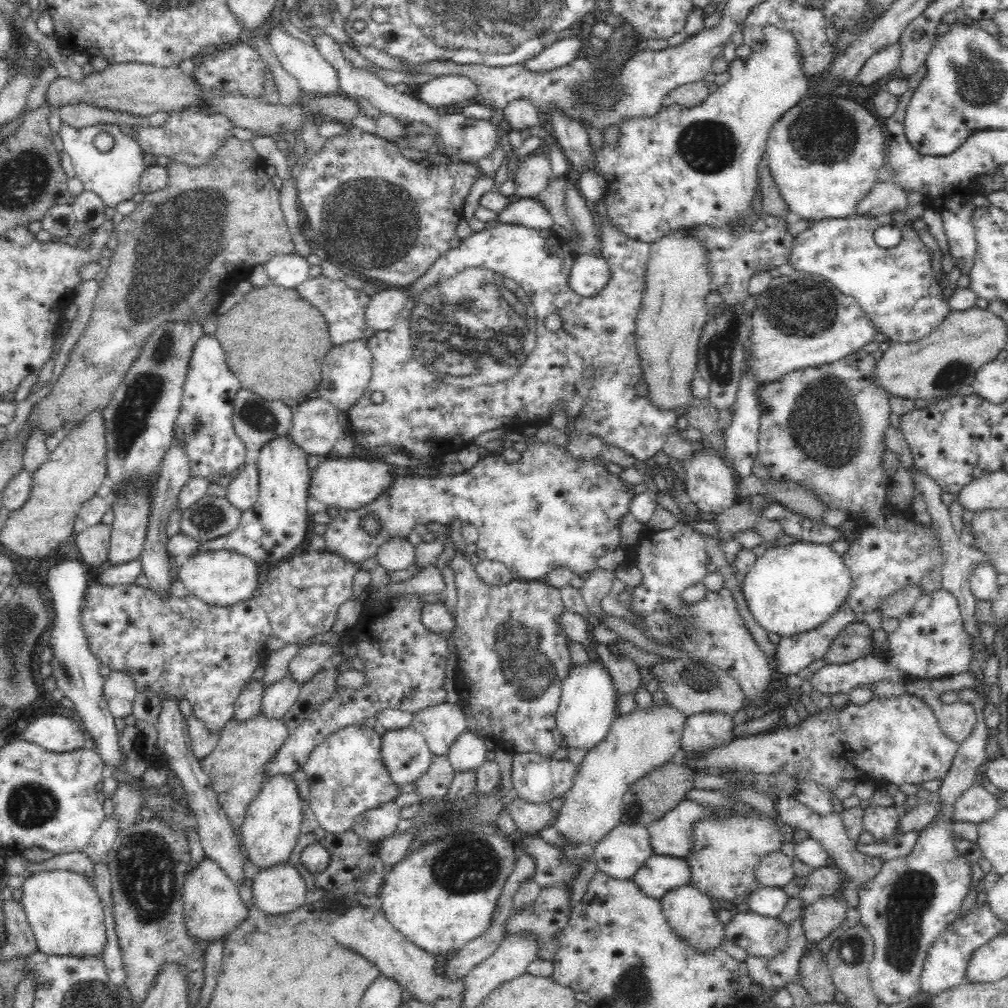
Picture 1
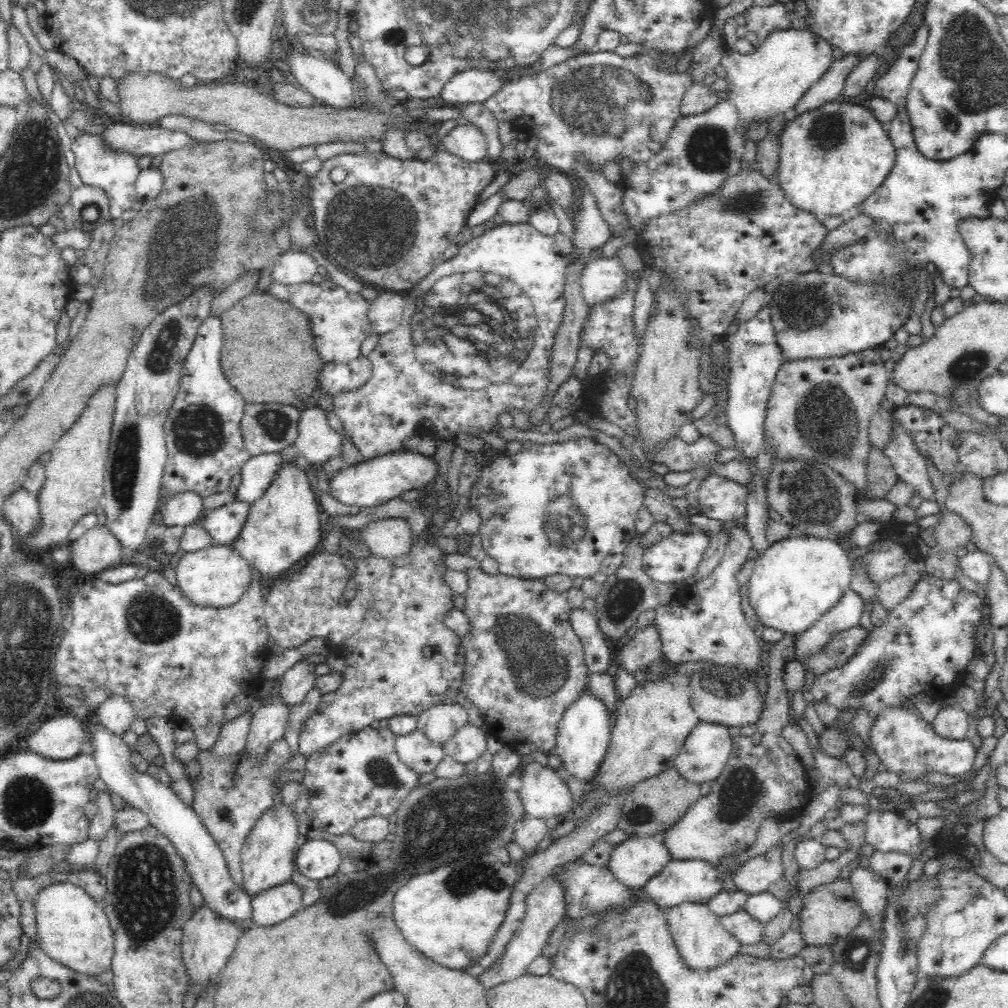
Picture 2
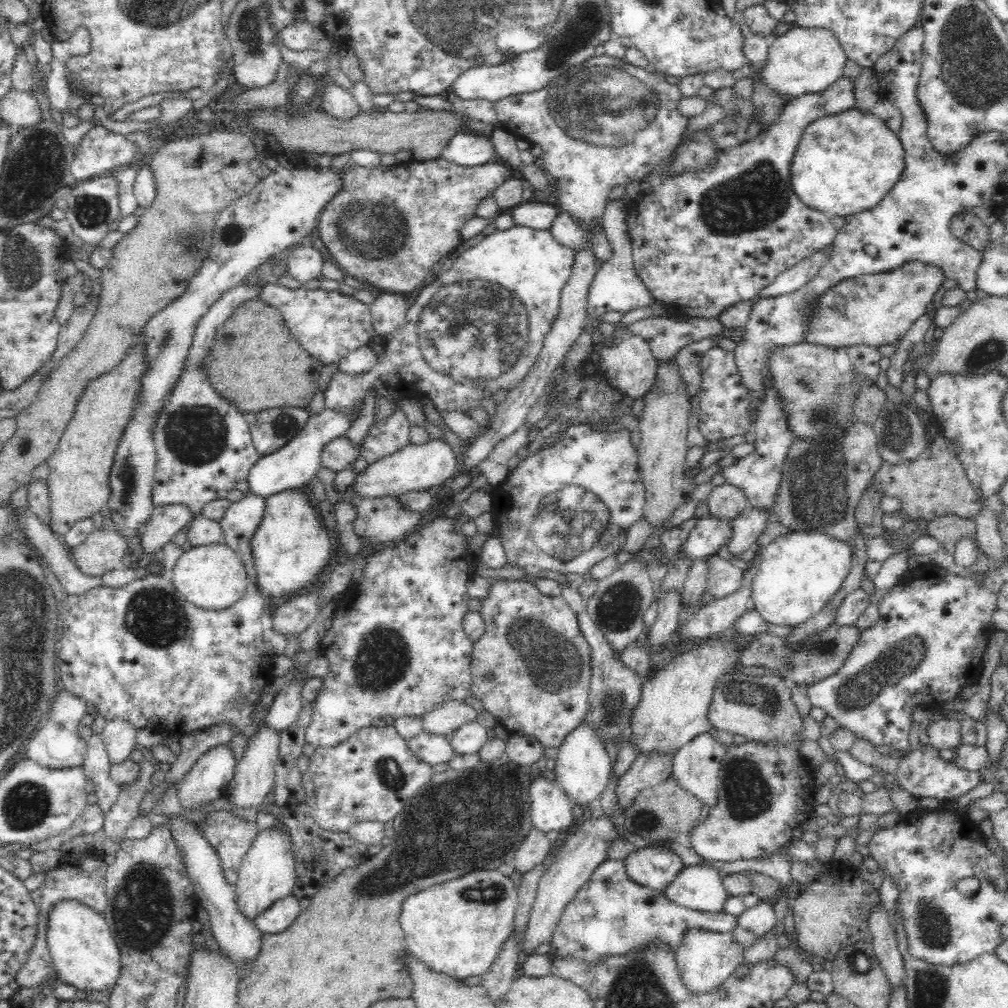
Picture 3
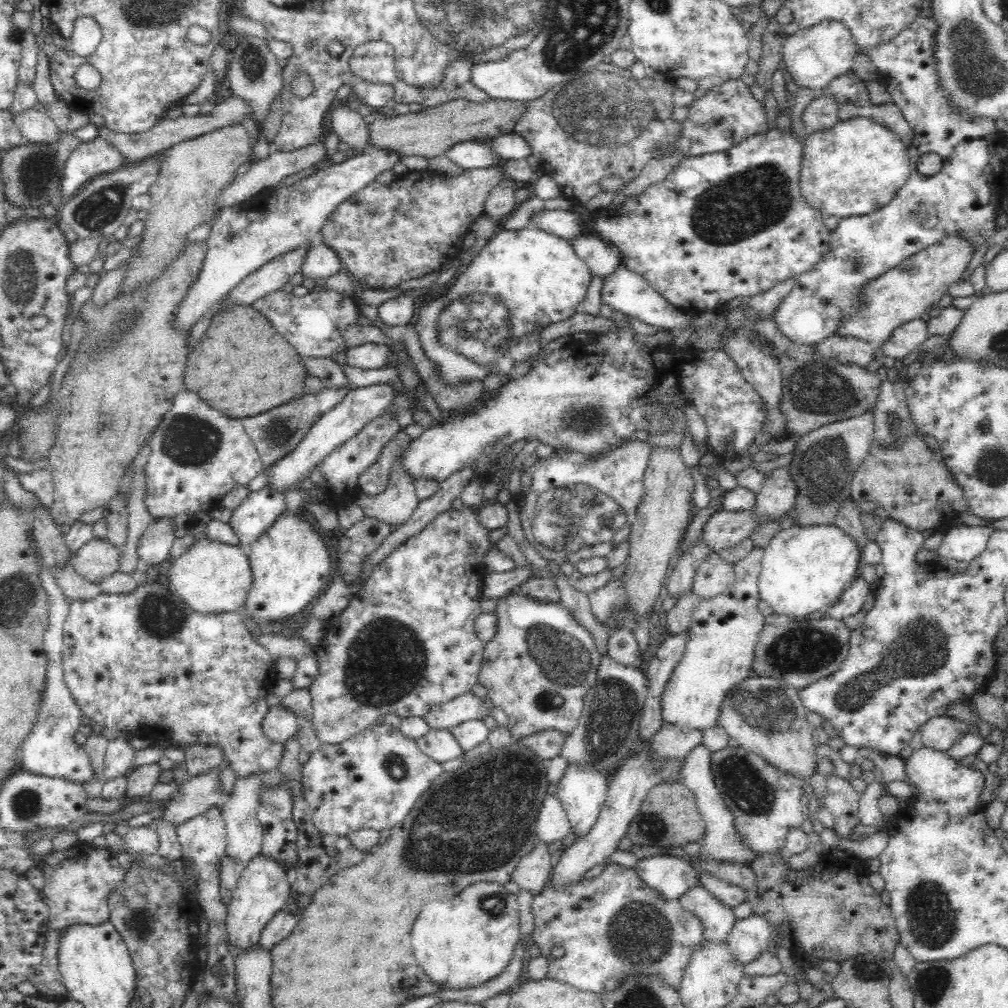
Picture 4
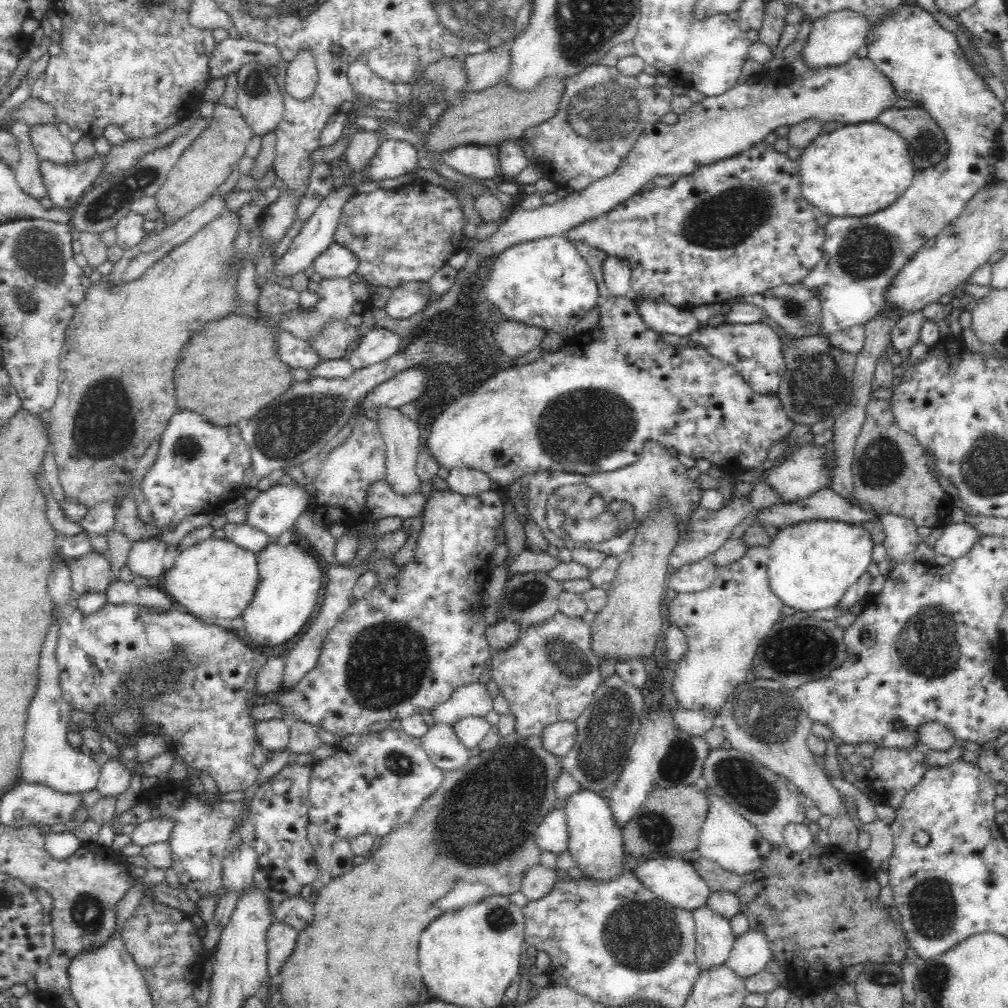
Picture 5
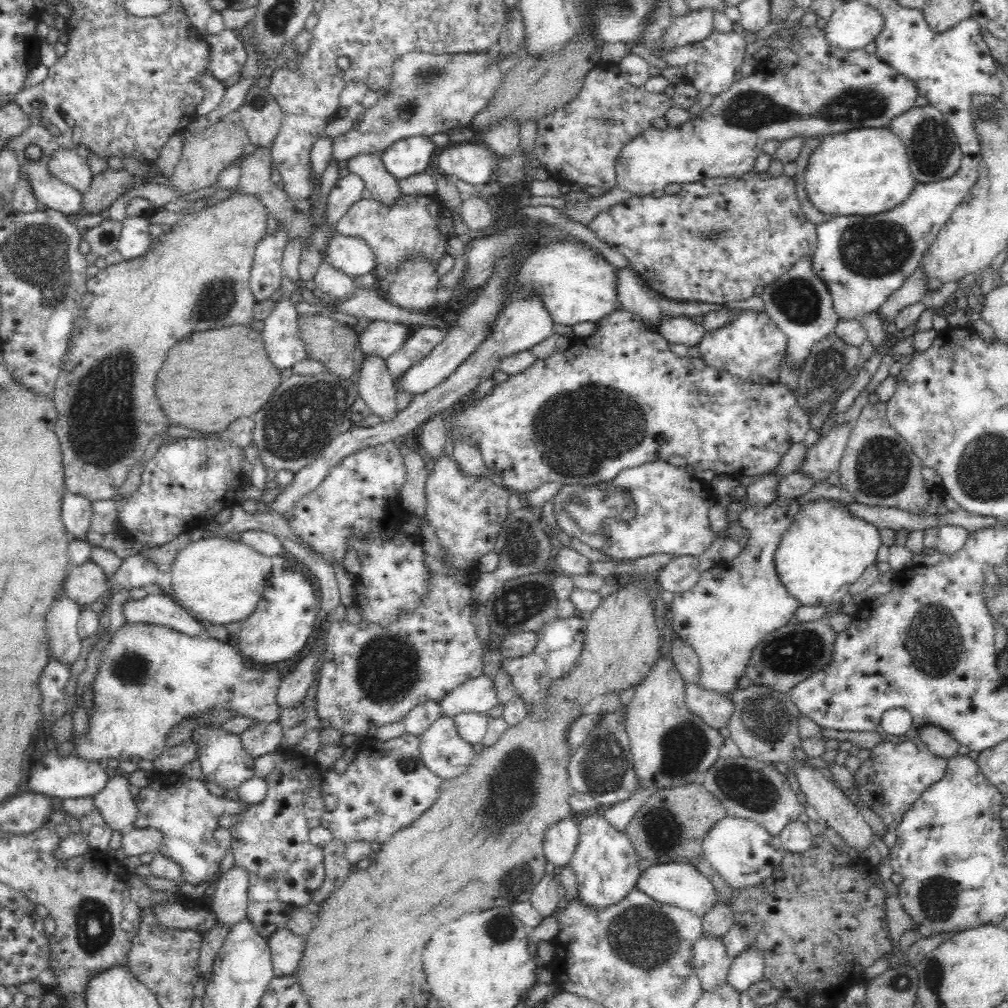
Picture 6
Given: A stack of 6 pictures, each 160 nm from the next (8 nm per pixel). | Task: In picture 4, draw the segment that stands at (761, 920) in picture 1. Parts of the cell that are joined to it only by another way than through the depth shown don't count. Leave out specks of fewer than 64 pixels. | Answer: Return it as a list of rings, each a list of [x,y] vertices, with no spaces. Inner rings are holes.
[[[606,863],[598,876],[584,878],[562,889],[546,886],[541,893],[534,894],[531,909],[535,925],[532,941],[540,947],[541,955],[548,961],[547,977],[596,995],[620,987],[622,976],[628,972],[643,972],[652,976],[659,974],[678,991],[692,950],[704,940],[702,921],[688,912],[678,899],[664,898],[642,881],[634,867],[617,863]],[[554,946],[562,946],[564,956],[552,957],[550,950]]]

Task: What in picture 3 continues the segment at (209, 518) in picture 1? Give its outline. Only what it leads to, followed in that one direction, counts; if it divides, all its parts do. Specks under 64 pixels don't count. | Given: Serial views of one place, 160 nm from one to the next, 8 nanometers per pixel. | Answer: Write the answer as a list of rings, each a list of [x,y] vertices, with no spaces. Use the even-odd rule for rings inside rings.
[[[246,493],[238,502],[232,502],[218,521],[223,543],[237,552],[247,571],[247,590],[230,608],[206,610],[184,600],[177,594],[170,577],[151,573],[144,578],[113,588],[105,585],[78,594],[78,602],[61,620],[58,637],[57,678],[62,688],[92,702],[96,710],[110,718],[123,718],[138,728],[181,737],[214,724],[229,724],[234,734],[244,732],[246,738],[263,724],[252,721],[254,705],[275,675],[272,663],[275,657],[265,646],[263,629],[266,625],[264,598],[258,591],[258,578],[249,542],[261,524],[265,498]]]

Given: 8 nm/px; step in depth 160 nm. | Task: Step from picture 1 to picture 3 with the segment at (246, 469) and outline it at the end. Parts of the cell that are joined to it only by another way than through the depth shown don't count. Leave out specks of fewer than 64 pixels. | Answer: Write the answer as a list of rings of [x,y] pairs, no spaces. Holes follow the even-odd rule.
[[[323,409],[320,413],[310,417],[306,426],[286,444],[272,452],[258,458],[256,464],[248,470],[248,492],[264,498],[288,490],[288,488],[302,488],[308,485],[310,479],[316,477],[320,467],[320,452],[324,444],[328,444],[336,436],[344,436],[351,427],[352,415],[346,411]]]

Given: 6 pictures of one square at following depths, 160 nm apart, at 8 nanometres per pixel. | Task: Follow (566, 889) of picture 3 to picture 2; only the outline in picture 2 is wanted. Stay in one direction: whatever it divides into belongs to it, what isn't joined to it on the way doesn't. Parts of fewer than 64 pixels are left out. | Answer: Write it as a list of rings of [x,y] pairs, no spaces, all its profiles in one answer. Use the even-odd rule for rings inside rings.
[[[552,874],[548,875],[540,884],[530,891],[526,896],[526,916],[522,919],[522,924],[518,926],[514,936],[510,938],[510,942],[506,944],[500,960],[496,964],[490,964],[485,967],[482,974],[476,977],[477,982],[488,990],[498,984],[510,982],[523,974],[528,973],[530,963],[542,954],[542,947],[546,944],[546,938],[550,936],[550,932],[562,918],[565,912],[564,891],[562,885],[556,881],[556,877]]]

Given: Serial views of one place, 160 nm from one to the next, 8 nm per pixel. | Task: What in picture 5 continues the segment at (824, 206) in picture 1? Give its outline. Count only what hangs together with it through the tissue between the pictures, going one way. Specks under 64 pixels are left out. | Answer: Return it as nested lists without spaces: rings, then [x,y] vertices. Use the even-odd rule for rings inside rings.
[[[858,122],[820,133],[798,158],[801,193],[831,217],[862,217],[890,206],[913,182],[915,167],[906,141],[882,123]]]

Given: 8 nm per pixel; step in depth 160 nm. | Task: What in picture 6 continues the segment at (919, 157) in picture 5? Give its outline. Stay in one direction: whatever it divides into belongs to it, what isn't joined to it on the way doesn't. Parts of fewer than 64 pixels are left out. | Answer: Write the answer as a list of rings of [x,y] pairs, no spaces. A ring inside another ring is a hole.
[[[934,106],[913,107],[890,120],[888,128],[900,136],[908,150],[909,168],[916,183],[937,182],[951,178],[961,166],[962,153],[957,136],[950,128],[947,118]]]

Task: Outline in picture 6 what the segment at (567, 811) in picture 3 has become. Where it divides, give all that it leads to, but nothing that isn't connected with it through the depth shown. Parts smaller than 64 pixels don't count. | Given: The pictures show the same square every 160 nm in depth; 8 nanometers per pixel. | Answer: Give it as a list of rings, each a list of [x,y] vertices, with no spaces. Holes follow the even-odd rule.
[[[568,817],[548,826],[542,840],[547,862],[566,867],[578,842],[578,825]]]

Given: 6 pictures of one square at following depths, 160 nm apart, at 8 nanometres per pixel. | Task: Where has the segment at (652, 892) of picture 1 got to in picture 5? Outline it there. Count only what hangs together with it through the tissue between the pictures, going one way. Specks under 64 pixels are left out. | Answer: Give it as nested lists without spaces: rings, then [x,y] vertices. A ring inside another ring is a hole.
[[[705,902],[691,913],[695,922],[695,961],[699,970],[722,964],[732,951],[735,940],[730,919],[718,916]]]

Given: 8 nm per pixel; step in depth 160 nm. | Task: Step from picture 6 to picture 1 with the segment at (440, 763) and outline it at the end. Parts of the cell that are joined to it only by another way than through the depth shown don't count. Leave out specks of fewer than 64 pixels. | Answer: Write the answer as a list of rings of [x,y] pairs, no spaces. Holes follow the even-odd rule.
[[[412,726],[386,729],[380,740],[380,759],[397,788],[420,778],[434,757],[426,739]]]

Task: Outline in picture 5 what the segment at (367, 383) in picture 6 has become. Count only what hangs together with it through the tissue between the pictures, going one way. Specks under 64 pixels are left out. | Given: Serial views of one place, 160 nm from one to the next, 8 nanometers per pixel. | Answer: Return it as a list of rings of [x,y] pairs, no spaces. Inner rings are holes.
[[[380,407],[377,413],[380,417],[377,425],[385,440],[386,474],[384,479],[399,496],[411,496],[412,493],[419,491],[421,483],[416,472],[417,458],[421,451],[420,424],[408,419],[394,407]]]

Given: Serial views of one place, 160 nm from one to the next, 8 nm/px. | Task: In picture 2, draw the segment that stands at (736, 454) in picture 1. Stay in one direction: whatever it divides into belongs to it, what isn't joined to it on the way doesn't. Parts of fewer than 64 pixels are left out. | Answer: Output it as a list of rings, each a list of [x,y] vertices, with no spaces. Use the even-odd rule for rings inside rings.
[[[767,303],[754,318],[741,323],[730,339],[731,375],[728,380],[728,398],[724,417],[734,437],[734,448],[737,448],[744,458],[752,461],[758,456],[765,442],[763,430],[768,398],[770,398],[774,378],[781,367],[780,358],[782,358],[774,337],[774,327],[770,323],[769,304]]]

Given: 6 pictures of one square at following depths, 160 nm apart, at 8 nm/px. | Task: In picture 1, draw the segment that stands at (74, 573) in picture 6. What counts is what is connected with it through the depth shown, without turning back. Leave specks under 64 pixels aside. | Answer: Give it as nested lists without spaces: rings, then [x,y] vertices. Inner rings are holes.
[[[99,523],[79,534],[74,534],[74,541],[78,545],[79,559],[88,566],[98,567],[106,562],[111,540],[111,526]]]

